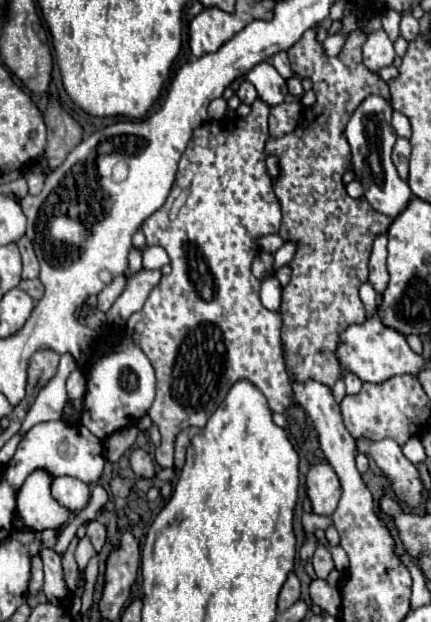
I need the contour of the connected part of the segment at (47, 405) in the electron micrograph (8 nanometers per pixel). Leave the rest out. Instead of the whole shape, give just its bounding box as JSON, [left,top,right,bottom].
[21,353,77,435]

